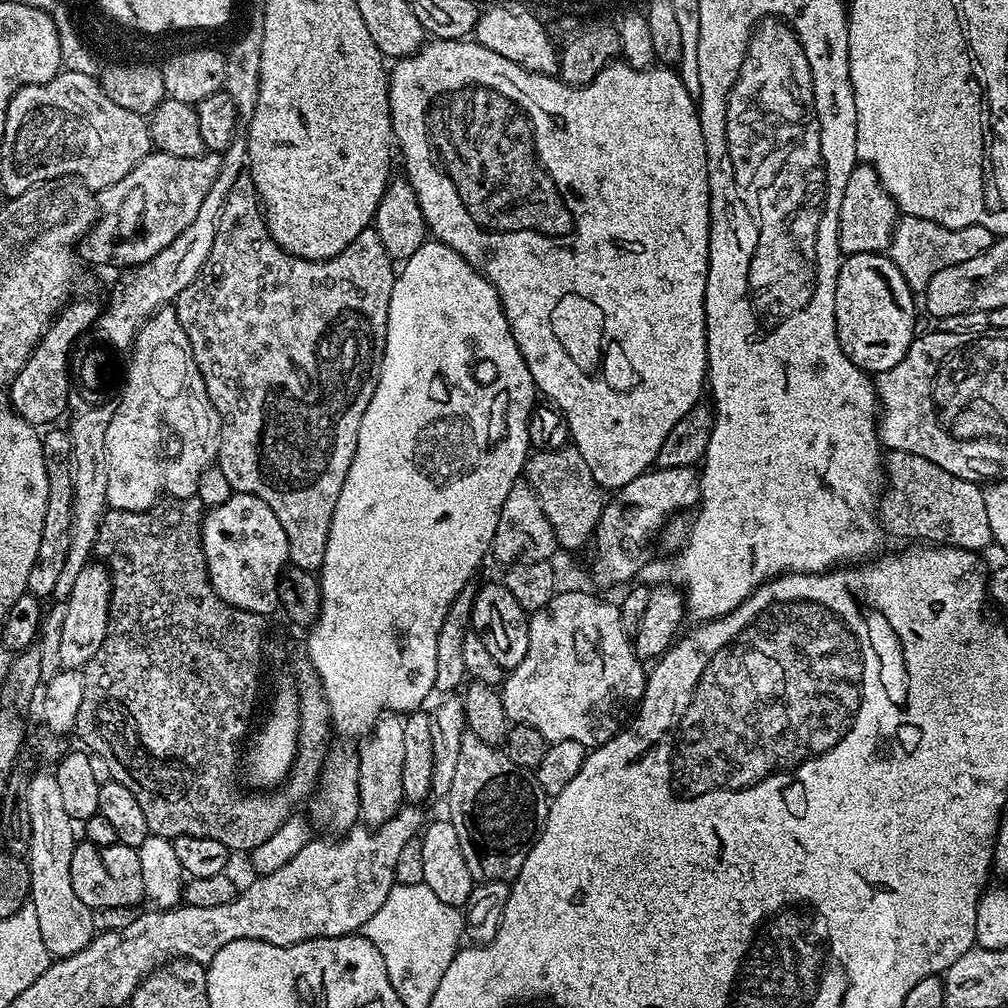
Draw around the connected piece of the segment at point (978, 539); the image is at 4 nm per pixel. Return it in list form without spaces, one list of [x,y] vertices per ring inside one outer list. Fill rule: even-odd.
[[[909,452],[887,453],[886,487],[878,500],[879,512],[883,531],[896,536],[914,536],[922,542],[947,542],[968,554],[983,553],[983,548],[993,543],[984,488],[975,480],[958,478],[942,470],[942,466],[934,466],[934,462]]]

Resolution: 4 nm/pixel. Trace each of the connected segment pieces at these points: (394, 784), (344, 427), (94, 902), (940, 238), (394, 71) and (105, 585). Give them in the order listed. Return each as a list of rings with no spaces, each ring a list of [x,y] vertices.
[[[385,714],[376,721],[360,748],[356,785],[360,799],[360,820],[369,829],[380,828],[395,816],[401,815],[405,807],[402,788],[402,761],[406,755],[406,745],[402,739],[404,720],[396,714]]]
[[[245,174],[238,178],[238,182],[234,182],[234,186],[230,186],[230,194],[226,198],[226,206],[222,206],[220,220],[216,223],[214,246],[210,246],[210,254],[206,258],[202,270],[198,270],[198,278],[194,278],[194,282],[190,282],[190,286],[186,286],[186,290],[182,290],[182,294],[174,301],[176,317],[182,326],[182,330],[186,330],[186,338],[190,342],[190,350],[194,354],[194,362],[206,382],[206,390],[210,394],[210,402],[218,410],[218,414],[220,415],[218,467],[222,470],[222,474],[226,474],[233,493],[245,492],[254,498],[262,498],[262,502],[266,502],[266,506],[270,506],[270,510],[274,510],[274,518],[278,518],[278,522],[282,522],[282,530],[286,530],[288,559],[291,567],[301,568],[307,572],[319,573],[322,562],[324,561],[326,538],[330,534],[330,518],[334,514],[334,506],[338,502],[338,494],[342,490],[342,482],[350,470],[350,462],[354,462],[354,450],[358,446],[358,426],[362,422],[362,414],[366,414],[366,406],[370,406],[370,398],[374,394],[374,386],[380,381],[380,363],[384,357],[386,322],[388,321],[388,311],[390,310],[390,294],[394,290],[394,282],[398,275],[397,269],[395,267],[392,269],[392,267],[394,267],[394,261],[392,257],[389,256],[386,246],[382,246],[382,238],[378,238],[375,227],[372,226],[369,226],[362,234],[358,234],[358,238],[354,238],[354,242],[350,242],[350,246],[346,246],[346,250],[342,250],[337,256],[331,256],[329,260],[303,260],[297,256],[291,256],[289,252],[283,252],[282,249],[272,241],[272,235],[269,234],[268,228],[264,224],[260,201],[256,199],[256,187],[254,186],[254,182],[252,181],[251,175]]]
[[[87,842],[77,843],[70,864],[71,882],[74,886],[74,894],[82,898],[82,902],[90,909],[103,910],[105,908],[136,908],[139,900],[145,899],[144,887],[142,886],[142,862],[140,853],[135,848],[119,842],[99,848],[96,844]]]
[[[904,216],[897,219],[892,229],[890,255],[898,270],[902,270],[913,293],[920,294],[930,278],[938,274],[938,270],[946,270],[946,266],[958,266],[958,262],[966,262],[970,258],[978,258],[978,254],[991,246],[993,239],[994,233],[986,230],[986,226],[975,224],[965,228],[947,228],[926,218]]]
[[[432,38],[421,47],[419,52],[397,59],[393,63],[396,64],[393,68],[391,65],[388,77],[388,108],[392,119],[394,144],[399,155],[400,152],[404,155],[403,175],[410,182],[410,186],[418,198],[418,206],[422,210],[424,221],[428,224],[429,233],[440,243],[448,246],[450,250],[459,254],[471,268],[475,268],[494,286],[494,290],[500,295],[500,304],[504,307],[510,330],[514,334],[514,342],[530,370],[539,395],[547,398],[563,413],[563,418],[568,424],[571,443],[582,454],[582,458],[586,458],[586,466],[590,466],[590,474],[594,478],[594,482],[604,490],[609,490],[608,488],[619,490],[622,486],[626,486],[626,482],[634,482],[634,478],[638,478],[643,472],[649,471],[655,465],[658,450],[662,450],[662,442],[666,442],[666,434],[670,434],[670,430],[674,430],[674,426],[678,426],[680,419],[701,399],[700,391],[705,391],[708,370],[708,339],[704,333],[706,330],[704,295],[706,294],[706,278],[708,277],[708,159],[702,138],[698,104],[693,93],[692,96],[688,93],[683,78],[678,73],[672,72],[676,70],[671,67],[632,68],[625,62],[616,63],[609,63],[592,79],[592,83],[573,86],[565,84],[563,80],[552,74],[527,72],[522,66],[510,62],[510,58],[502,58],[502,54],[494,54],[494,50],[486,50],[486,46],[477,44],[475,39],[438,40]]]
[[[90,562],[78,573],[74,590],[70,590],[66,601],[66,618],[62,621],[62,642],[58,645],[60,667],[64,670],[83,670],[98,654],[106,638],[108,625],[108,603],[112,593],[112,574],[100,562]]]

